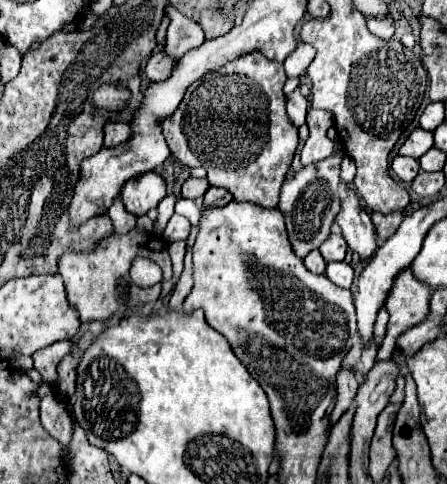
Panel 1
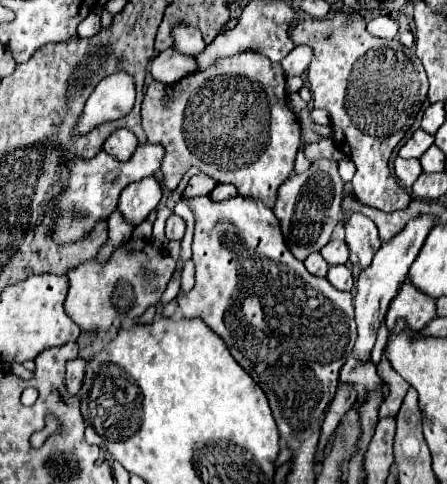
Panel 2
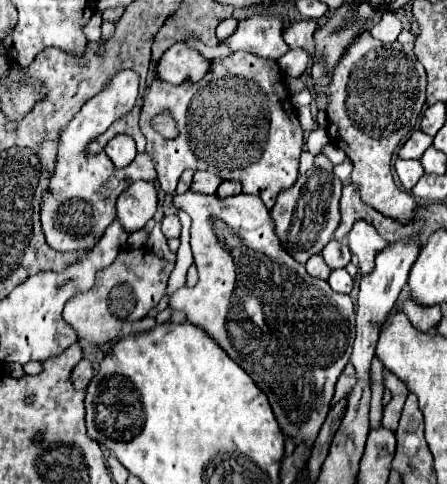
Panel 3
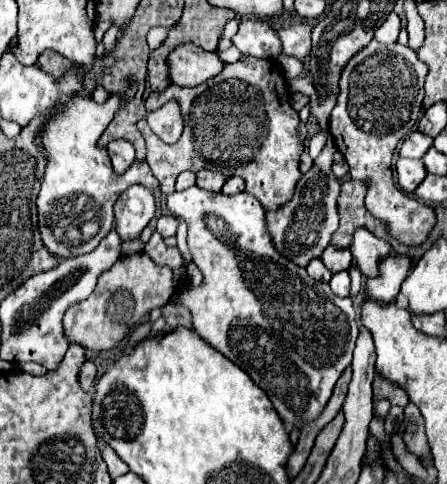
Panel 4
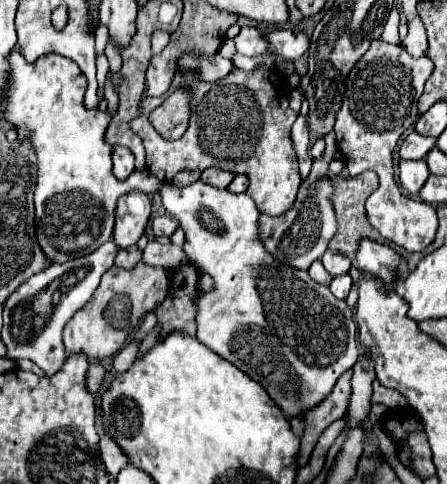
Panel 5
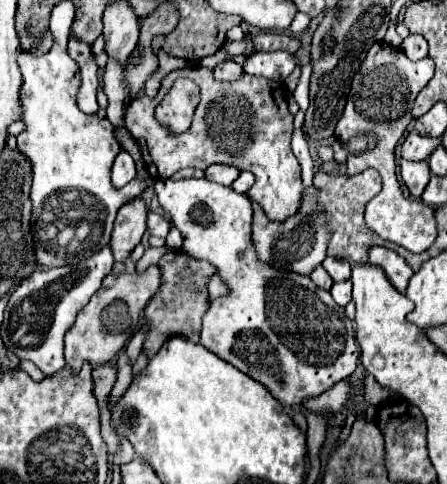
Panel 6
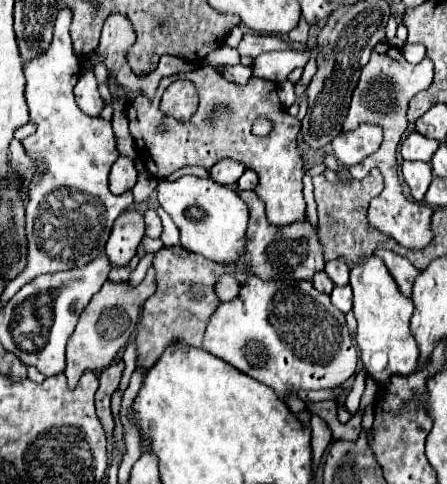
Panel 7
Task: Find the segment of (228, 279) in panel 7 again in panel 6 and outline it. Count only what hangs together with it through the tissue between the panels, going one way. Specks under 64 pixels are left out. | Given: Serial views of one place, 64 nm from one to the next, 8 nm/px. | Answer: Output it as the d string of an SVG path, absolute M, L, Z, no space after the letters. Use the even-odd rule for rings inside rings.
M216 274L216 276L212 276L212 280L208 284L208 292L210 292L210 298L220 298L220 296L226 296L230 290L224 284L224 280Z

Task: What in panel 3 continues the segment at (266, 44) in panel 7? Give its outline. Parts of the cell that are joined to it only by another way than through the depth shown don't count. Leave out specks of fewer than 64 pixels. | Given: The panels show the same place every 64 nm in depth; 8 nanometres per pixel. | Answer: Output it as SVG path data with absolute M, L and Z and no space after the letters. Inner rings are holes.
M315 20L296 22L296 24L288 26L288 28L284 28L284 42L290 46L290 50L302 48L312 56L312 52L314 52L312 36L314 36L317 27L318 24Z

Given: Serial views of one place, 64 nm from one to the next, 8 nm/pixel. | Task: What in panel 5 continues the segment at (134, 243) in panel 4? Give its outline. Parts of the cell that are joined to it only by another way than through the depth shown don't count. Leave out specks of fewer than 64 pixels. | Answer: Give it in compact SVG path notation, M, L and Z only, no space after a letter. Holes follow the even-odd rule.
M137 245L126 248L126 250L120 250L116 256L116 266L118 268L134 268L140 262L140 256L142 256L142 252L138 250Z

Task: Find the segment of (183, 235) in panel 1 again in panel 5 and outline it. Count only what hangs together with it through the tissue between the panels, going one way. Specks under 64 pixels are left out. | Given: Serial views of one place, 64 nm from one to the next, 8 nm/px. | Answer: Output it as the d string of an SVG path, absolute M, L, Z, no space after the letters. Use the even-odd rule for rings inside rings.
M152 216L152 232L154 236L172 236L174 230L178 228L176 220L172 220L170 216Z

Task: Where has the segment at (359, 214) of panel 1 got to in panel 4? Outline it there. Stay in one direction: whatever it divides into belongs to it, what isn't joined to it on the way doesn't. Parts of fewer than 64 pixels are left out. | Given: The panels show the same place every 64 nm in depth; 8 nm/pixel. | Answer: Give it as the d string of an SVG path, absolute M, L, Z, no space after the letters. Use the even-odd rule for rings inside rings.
M358 228L354 232L354 242L350 246L350 252L352 252L358 268L362 270L362 274L368 278L374 278L380 274L378 262L392 254L392 246L388 242L372 236L372 232L368 232L366 228Z

